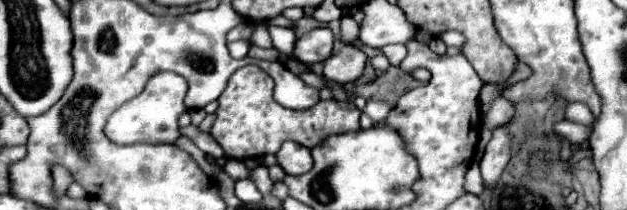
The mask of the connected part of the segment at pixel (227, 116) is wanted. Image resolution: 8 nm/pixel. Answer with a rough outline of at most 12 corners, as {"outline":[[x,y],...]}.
{"outline":[[243,66],[219,96],[211,136],[227,158],[313,148],[359,130],[351,100],[297,112]]}

